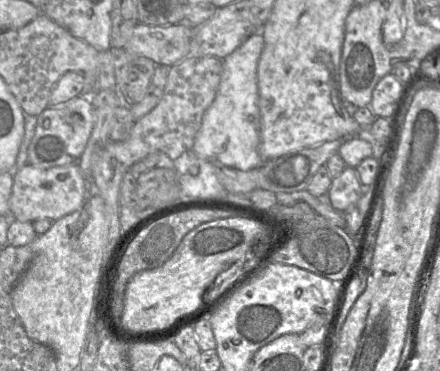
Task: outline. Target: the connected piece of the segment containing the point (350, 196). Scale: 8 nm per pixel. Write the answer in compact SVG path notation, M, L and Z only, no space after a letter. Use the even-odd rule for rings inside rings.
M346 166L343 172L332 180L327 192L332 206L339 211L346 211L363 194L356 168Z

